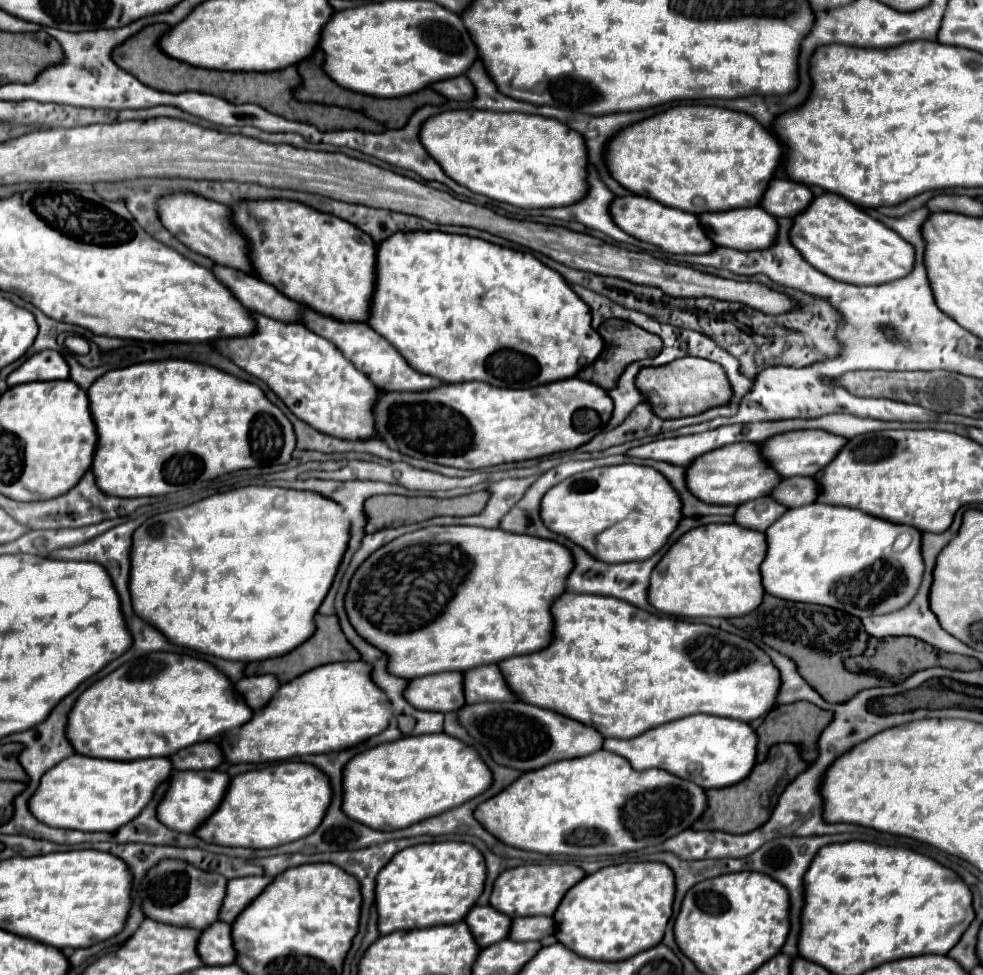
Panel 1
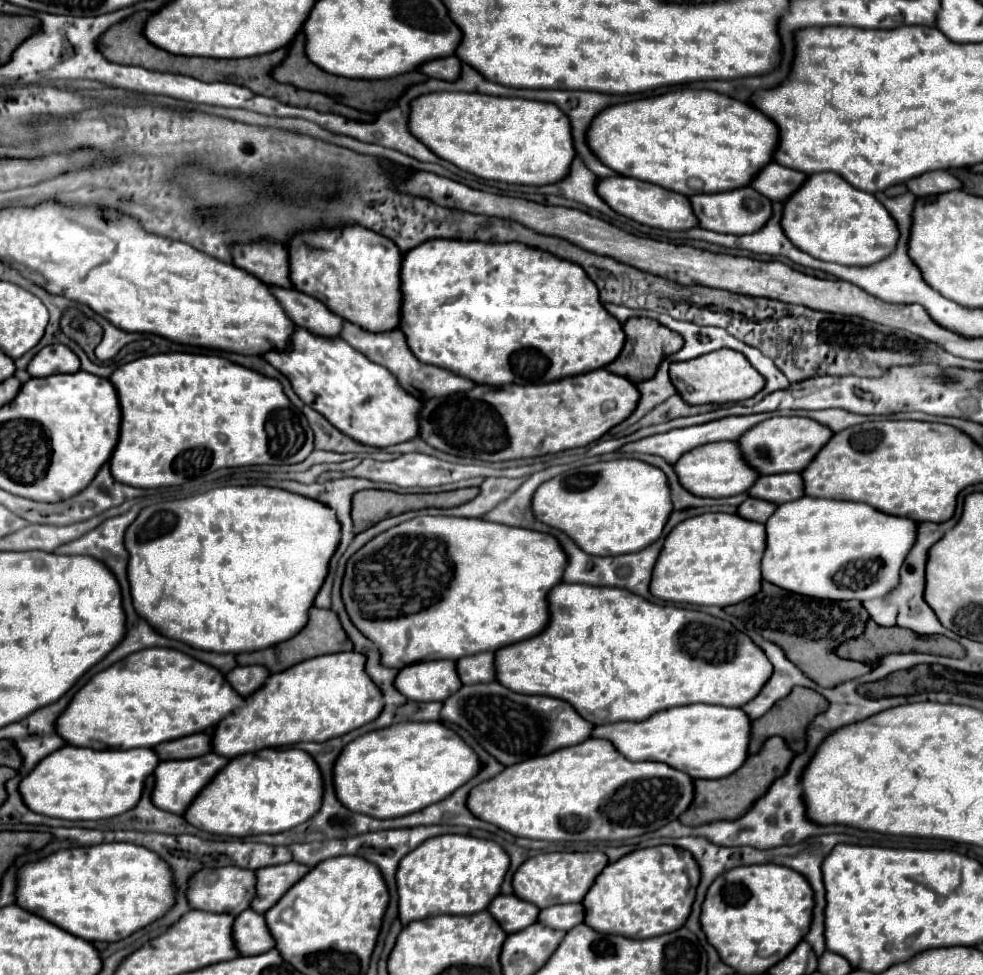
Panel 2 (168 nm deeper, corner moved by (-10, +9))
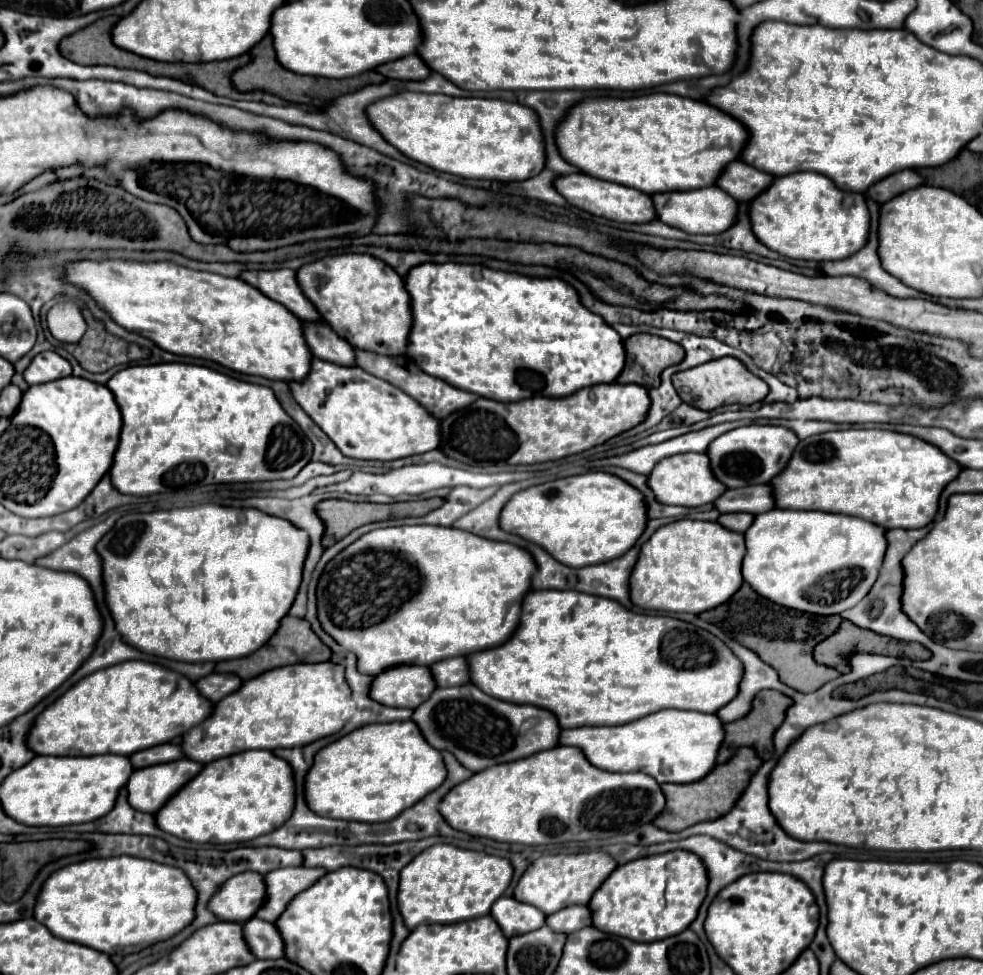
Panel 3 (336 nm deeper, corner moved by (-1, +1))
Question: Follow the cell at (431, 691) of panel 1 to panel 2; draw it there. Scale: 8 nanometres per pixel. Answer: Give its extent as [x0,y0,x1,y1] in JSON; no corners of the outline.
[396,661,462,701]

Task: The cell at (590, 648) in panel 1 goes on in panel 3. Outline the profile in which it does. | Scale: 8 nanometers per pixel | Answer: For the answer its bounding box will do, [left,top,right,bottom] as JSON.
[469,589,743,729]

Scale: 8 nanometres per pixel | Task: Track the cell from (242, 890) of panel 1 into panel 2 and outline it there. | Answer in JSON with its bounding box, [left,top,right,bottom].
[250,861,308,913]

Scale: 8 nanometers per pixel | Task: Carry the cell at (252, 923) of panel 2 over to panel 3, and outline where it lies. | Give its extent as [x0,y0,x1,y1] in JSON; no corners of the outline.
[245,919,285,959]

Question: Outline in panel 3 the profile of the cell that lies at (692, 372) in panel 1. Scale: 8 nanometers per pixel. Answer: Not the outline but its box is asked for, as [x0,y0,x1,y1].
[673,357,769,411]

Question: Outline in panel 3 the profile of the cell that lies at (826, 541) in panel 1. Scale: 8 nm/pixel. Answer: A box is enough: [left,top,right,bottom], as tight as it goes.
[743,509,887,615]

